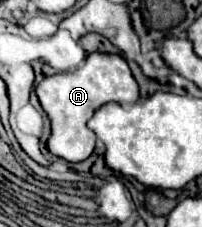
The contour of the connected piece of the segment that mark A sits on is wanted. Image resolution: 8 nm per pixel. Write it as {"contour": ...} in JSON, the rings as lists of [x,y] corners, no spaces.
{"contour":[[[107,52],[89,54],[83,66],[75,72],[67,72],[67,74],[59,72],[45,78],[43,82],[37,84],[35,92],[43,110],[51,120],[51,138],[47,142],[47,148],[51,154],[67,162],[83,162],[93,154],[97,136],[87,128],[87,120],[93,116],[93,112],[99,106],[107,102],[133,104],[139,98],[139,86],[125,58]]]}

